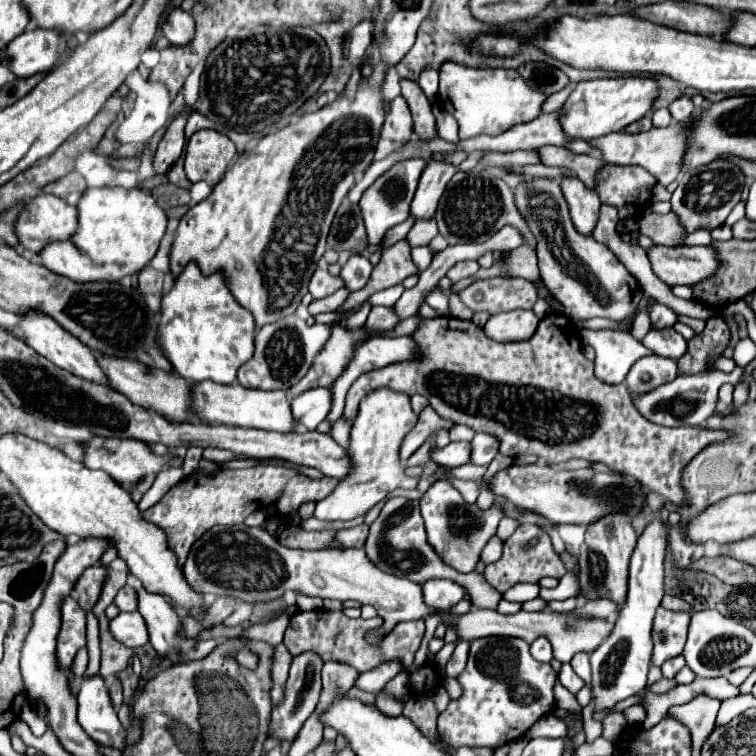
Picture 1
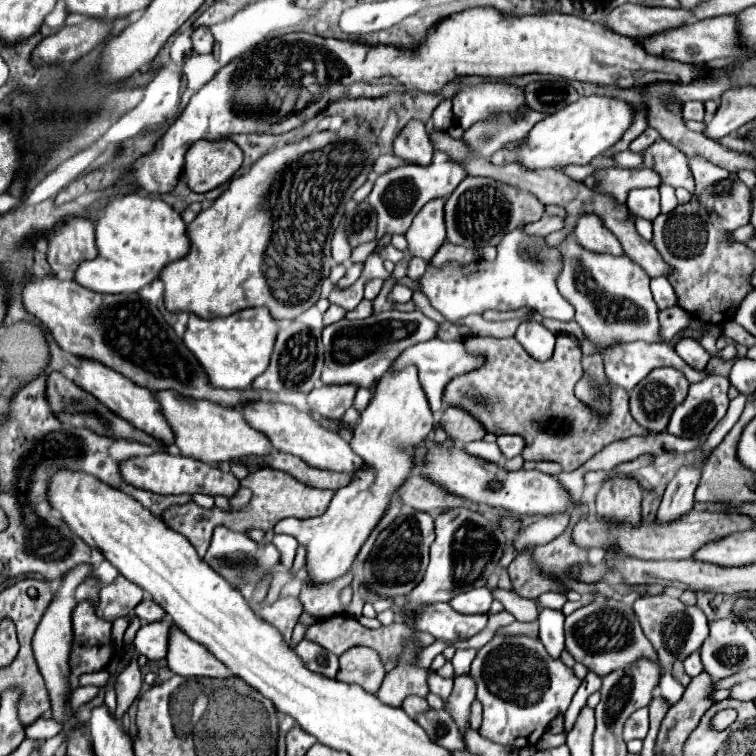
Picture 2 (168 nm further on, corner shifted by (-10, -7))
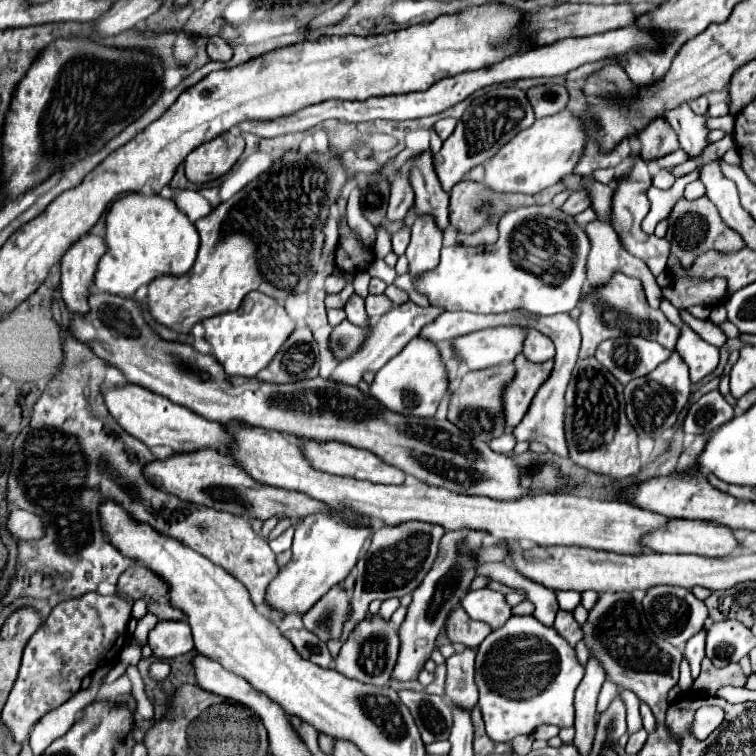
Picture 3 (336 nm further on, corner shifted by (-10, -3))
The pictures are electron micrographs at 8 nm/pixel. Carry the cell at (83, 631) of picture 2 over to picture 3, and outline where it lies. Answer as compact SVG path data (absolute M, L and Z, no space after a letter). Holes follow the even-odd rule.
M88 592L80 598L60 602L50 612L48 620L26 644L18 678L2 710L2 724L10 728L16 742L22 744L28 740L28 734L38 718L74 696L80 690L84 676L120 656L126 642L126 626L132 604L134 600L116 594L102 596L98 592Z

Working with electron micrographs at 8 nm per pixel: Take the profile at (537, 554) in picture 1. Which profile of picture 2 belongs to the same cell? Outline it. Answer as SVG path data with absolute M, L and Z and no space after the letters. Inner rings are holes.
M526 546L508 566L512 590L522 598L536 598L544 592L566 594L568 588L556 578L552 570L544 570L532 558L532 546Z

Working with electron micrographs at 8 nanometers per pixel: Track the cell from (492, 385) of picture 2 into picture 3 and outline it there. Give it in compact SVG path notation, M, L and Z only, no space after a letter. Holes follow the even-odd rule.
M522 354L516 356L516 360L514 360L516 378L508 384L508 388L504 392L504 414L506 414L508 426L520 424L536 390L550 376L552 364L554 364L552 360L544 362L544 364L532 364Z

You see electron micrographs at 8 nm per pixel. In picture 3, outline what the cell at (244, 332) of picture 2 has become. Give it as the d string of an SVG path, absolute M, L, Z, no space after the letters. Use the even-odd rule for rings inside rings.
M250 292L236 312L206 318L202 320L202 326L206 328L206 342L214 348L214 356L224 366L226 374L248 378L256 376L262 368L272 362L284 340L296 328L294 320L286 314L284 306L262 292Z

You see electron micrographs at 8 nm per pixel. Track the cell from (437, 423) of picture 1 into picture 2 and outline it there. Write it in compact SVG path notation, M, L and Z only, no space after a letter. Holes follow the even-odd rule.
M446 408L440 418L440 426L448 434L448 440L456 440L456 444L482 440L486 434L484 428L478 424L478 420L474 420L460 408Z

